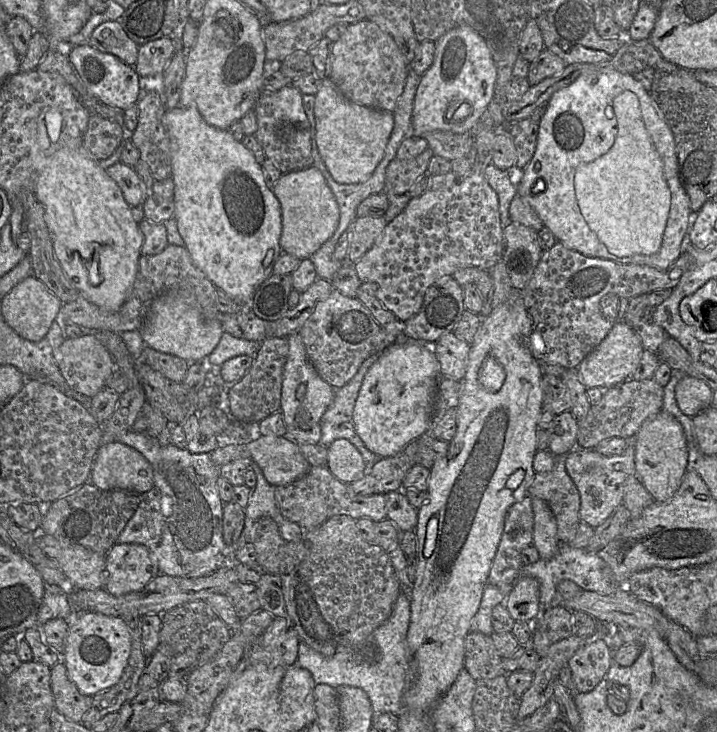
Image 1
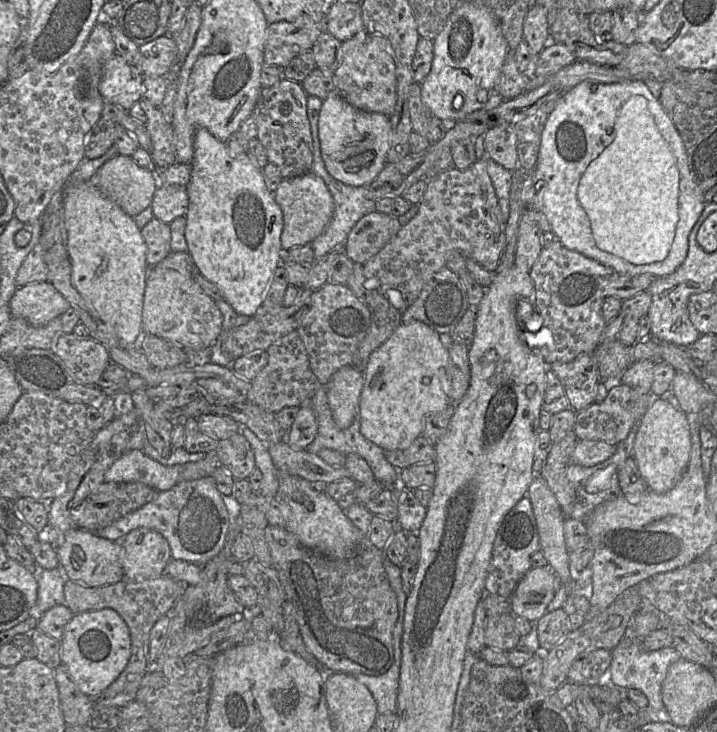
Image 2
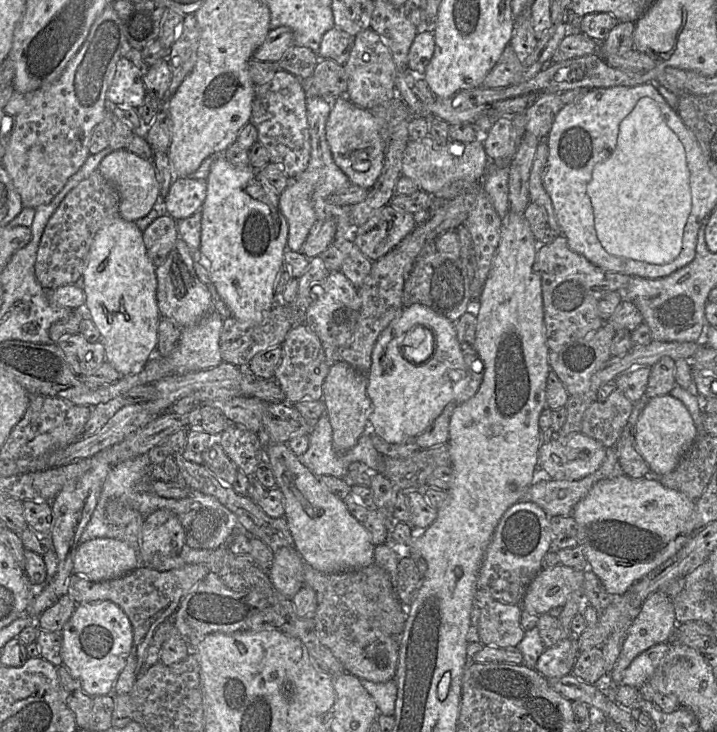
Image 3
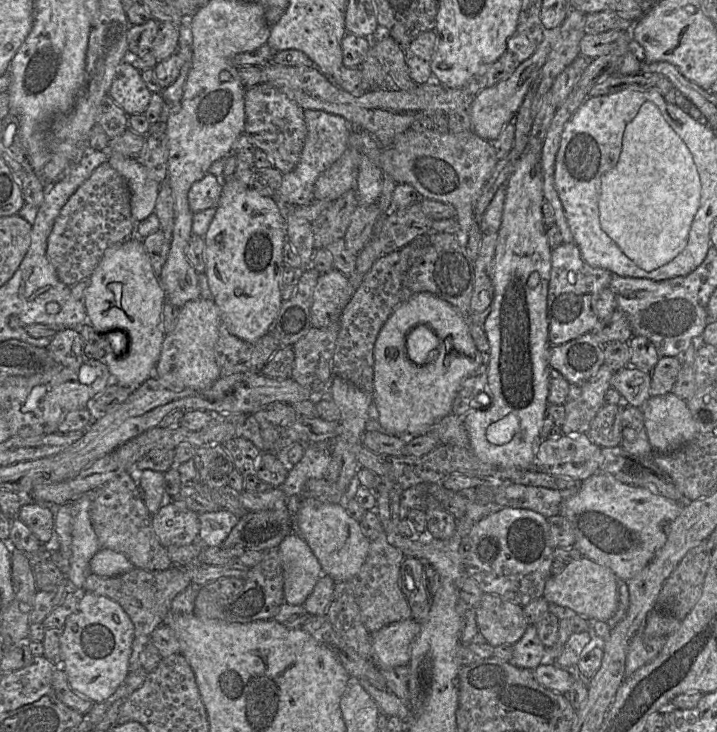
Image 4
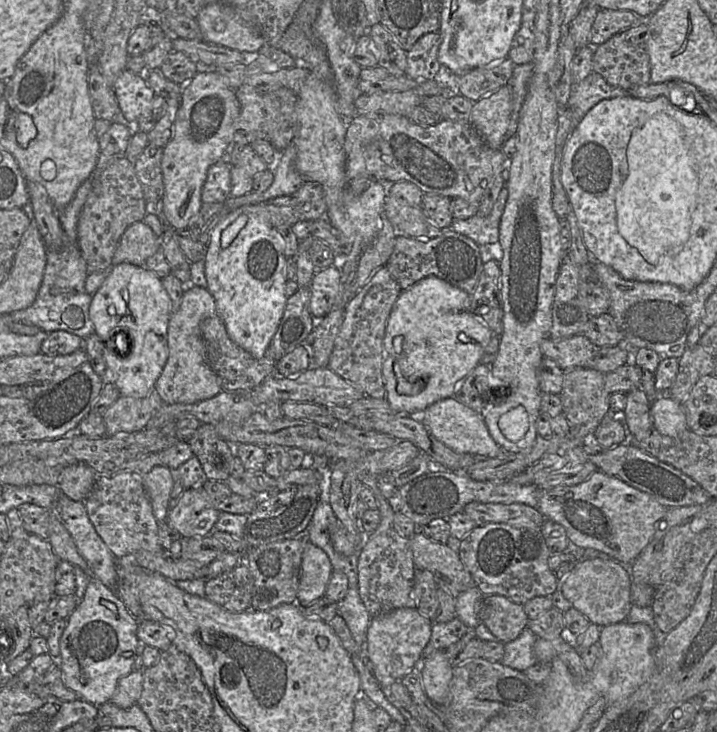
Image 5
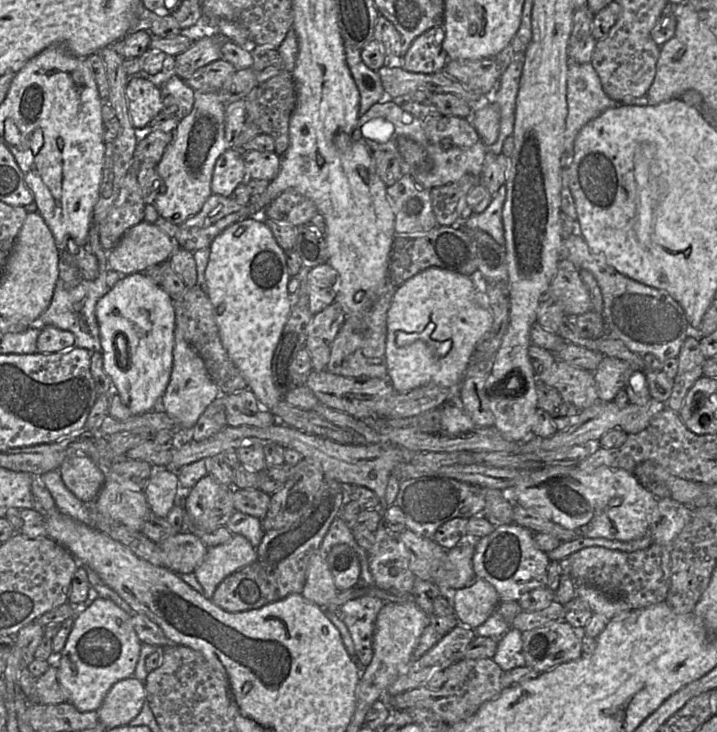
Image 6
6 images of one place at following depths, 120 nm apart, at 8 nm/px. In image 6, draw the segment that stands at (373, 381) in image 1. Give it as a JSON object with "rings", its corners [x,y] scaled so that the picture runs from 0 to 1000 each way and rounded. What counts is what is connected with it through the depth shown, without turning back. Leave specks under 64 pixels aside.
{"rings":[[[598,365],[570,383],[558,392],[552,392],[545,417],[540,428],[540,456],[538,456],[538,500],[540,518],[547,525],[551,534],[556,538],[566,538],[576,531],[594,527],[598,523],[633,533],[640,529],[647,518],[647,511],[656,499],[656,488],[665,467],[683,451],[688,436],[681,407],[674,398],[672,383],[664,384],[658,378],[644,376],[637,372],[626,370],[611,365]]]}

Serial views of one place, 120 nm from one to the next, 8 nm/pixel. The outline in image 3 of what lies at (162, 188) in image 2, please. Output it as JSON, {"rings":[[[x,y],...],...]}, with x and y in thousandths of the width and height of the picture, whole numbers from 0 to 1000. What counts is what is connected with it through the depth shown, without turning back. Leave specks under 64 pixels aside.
{"rings":[[[245,243],[234,265],[225,273],[229,290],[244,301],[251,301],[278,288],[289,265],[285,245]]]}

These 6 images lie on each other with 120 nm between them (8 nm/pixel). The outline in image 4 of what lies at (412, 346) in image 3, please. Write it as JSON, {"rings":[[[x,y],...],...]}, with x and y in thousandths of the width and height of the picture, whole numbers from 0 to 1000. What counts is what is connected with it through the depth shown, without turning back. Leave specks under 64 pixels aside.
{"rings":[[[582,444],[566,459],[566,480],[570,490],[584,499],[603,492],[612,474],[612,462],[596,444]]]}

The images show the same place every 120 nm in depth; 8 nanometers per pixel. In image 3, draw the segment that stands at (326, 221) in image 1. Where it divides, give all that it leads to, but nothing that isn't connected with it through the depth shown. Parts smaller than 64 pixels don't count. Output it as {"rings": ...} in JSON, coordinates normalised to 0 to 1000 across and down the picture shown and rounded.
{"rings":[[[404,246],[388,266],[389,287],[402,307],[400,339],[420,344],[420,339],[442,301],[435,280],[435,260],[430,250]]]}

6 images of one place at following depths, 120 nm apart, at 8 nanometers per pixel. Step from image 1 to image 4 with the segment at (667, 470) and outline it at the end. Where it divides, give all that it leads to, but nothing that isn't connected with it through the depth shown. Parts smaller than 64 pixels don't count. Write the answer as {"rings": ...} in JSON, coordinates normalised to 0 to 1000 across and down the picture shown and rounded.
{"rings":[[[937,536],[908,541],[894,557],[912,617],[939,617],[975,592],[957,549]]]}

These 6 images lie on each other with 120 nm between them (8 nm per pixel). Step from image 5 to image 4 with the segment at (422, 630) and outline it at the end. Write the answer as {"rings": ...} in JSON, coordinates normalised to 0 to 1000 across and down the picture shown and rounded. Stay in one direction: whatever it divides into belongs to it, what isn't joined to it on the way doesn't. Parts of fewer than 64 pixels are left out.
{"rings":[[[568,846],[517,865],[520,903],[527,911],[569,910],[575,881],[586,859],[584,848]]]}

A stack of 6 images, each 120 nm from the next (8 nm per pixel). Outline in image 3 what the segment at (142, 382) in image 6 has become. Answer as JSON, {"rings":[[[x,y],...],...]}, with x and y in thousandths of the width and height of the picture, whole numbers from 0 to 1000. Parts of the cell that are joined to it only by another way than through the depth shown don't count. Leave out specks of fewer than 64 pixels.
{"rings":[[[166,296],[132,320],[112,383],[119,400],[117,426],[138,454],[138,466],[146,475],[146,493],[169,514],[194,508],[218,478],[225,432],[218,408],[216,367],[205,348],[198,317],[187,303]]]}

